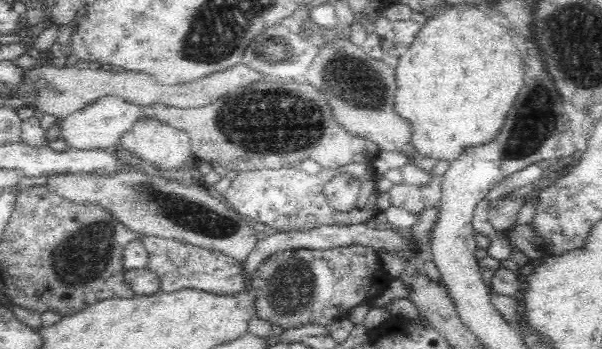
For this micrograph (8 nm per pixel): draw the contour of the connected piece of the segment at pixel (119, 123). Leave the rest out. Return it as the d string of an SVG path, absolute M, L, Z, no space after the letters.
M104 96L97 99L94 103L86 105L78 111L66 115L61 122L60 140L72 149L88 150L102 149L113 150L122 135L130 130L134 123L141 117L141 109L118 96Z

